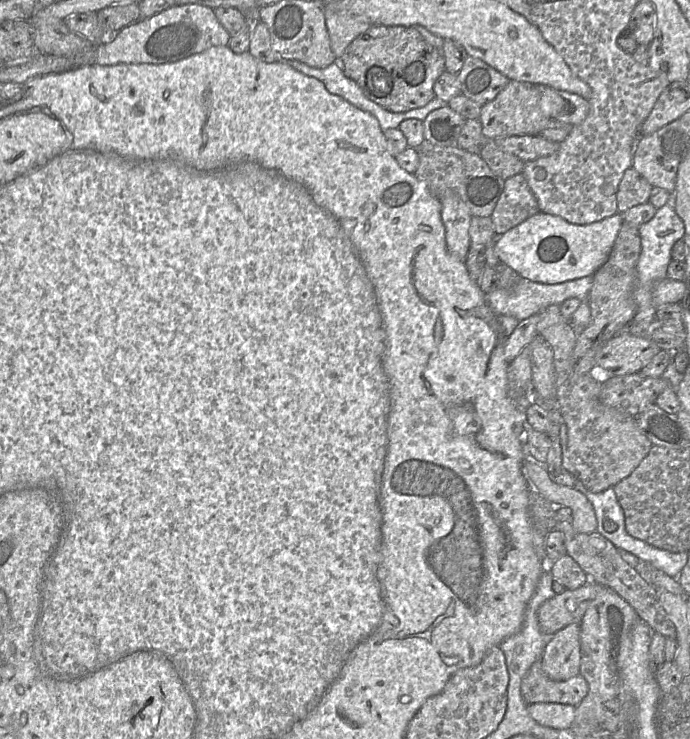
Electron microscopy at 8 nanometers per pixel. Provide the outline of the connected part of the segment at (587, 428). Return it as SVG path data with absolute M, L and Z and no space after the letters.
M551 305L535 315L539 315L537 323L538 335L546 340L553 352L556 374L556 400L562 420L567 428L568 451L576 469L576 478L587 490L593 493L602 492L610 487L614 487L621 480L629 476L647 456L652 443L640 429L633 416L608 407L600 401L601 382L595 379L591 373L583 375L574 373L575 359L573 357L573 349L577 333L569 321L561 315L559 305Z

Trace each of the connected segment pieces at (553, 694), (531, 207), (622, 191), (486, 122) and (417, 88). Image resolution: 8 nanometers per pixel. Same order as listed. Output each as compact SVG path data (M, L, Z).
M541 660L535 662L521 682L522 697L527 704L561 703L577 707L588 694L587 681L581 674L564 681L551 679L542 669Z
M522 174L504 181L503 192L490 216L494 231L502 235L541 212L537 199Z
M634 168L625 170L617 191L618 212L624 213L633 206L649 203L653 186Z
M510 80L506 87L490 102L481 107L479 121L483 135L492 140L509 136L536 136L546 126L548 118L540 108L539 85Z
M372 25L367 31L355 38L336 60L344 74L354 81L366 97L391 112L406 112L421 108L435 96L433 87L437 78L445 72L443 49L430 45L414 27Z

